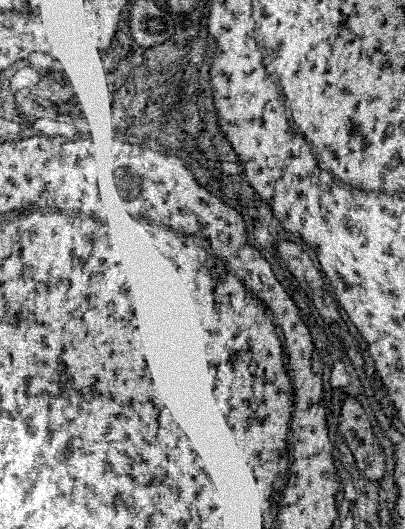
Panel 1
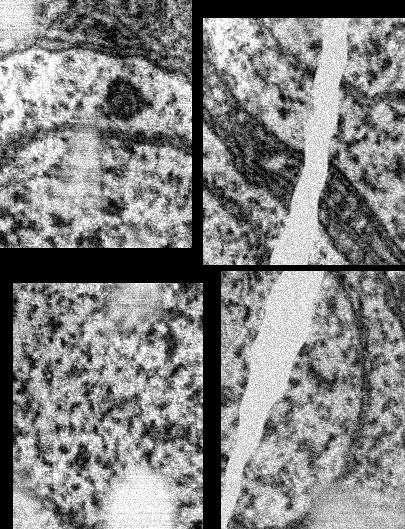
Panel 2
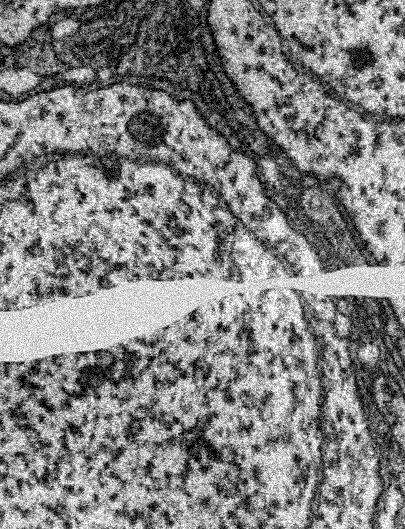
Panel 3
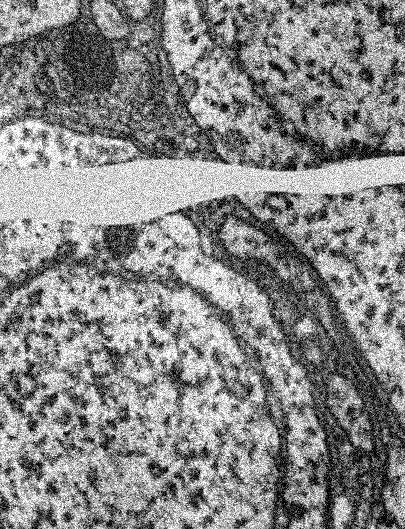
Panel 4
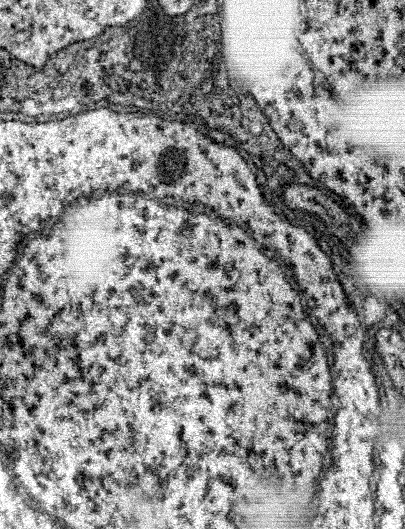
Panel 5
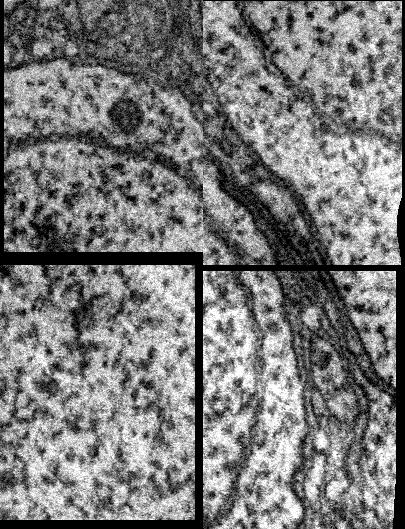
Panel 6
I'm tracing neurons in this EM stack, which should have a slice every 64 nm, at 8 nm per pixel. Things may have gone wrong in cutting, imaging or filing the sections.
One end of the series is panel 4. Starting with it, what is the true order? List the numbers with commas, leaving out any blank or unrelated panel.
4, 5, 2, 6, 1, 3

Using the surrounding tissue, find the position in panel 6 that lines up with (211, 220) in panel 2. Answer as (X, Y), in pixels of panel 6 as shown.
(188, 220)

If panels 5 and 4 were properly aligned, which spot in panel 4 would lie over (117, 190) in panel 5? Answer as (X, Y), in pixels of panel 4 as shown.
(66, 252)

